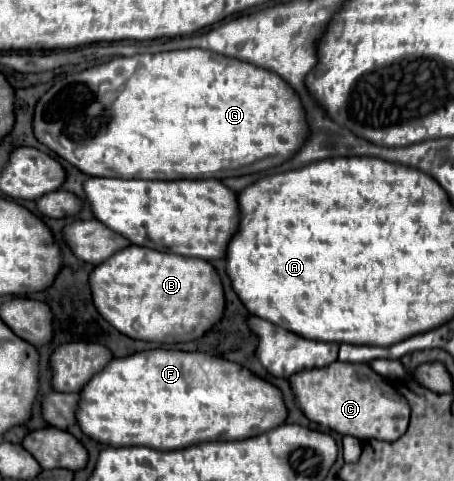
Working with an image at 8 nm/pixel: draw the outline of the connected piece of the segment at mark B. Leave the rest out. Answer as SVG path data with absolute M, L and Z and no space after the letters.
M127 246L95 266L89 288L97 312L121 334L159 344L189 342L203 336L223 314L223 286L213 266L201 258L163 254Z

